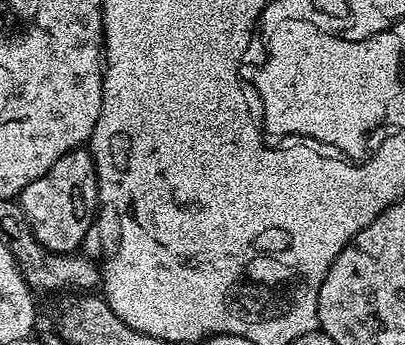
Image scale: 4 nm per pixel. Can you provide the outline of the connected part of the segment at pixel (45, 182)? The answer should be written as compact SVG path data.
M87 149L70 151L49 169L37 181L25 185L25 189L17 196L17 202L23 207L25 217L33 229L33 237L45 245L53 253L70 255L78 252L86 244L89 229L95 226L95 217L99 209L99 178L95 175L95 156Z

